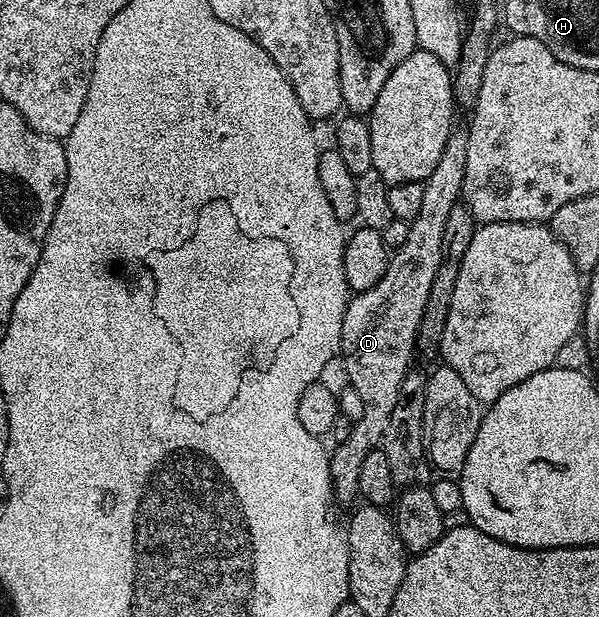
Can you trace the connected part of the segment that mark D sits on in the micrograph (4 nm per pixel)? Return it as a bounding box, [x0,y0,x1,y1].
[330,127,469,504]

